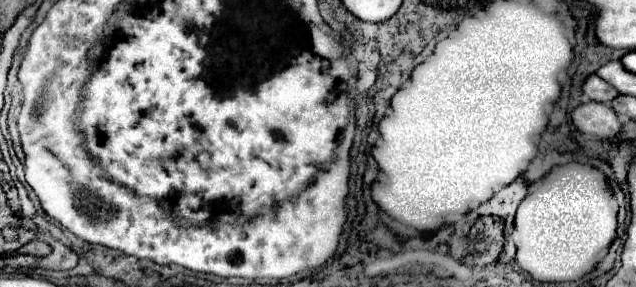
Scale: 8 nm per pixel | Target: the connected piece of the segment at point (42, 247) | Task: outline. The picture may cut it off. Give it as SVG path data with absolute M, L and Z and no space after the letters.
M33 240L29 244L25 244L17 254L31 254L31 256L47 256L51 254L51 246L47 246L45 242L39 242L39 240Z

